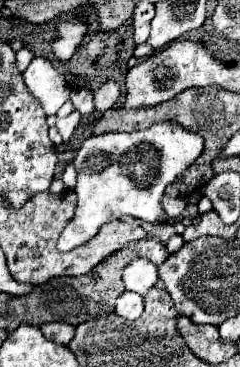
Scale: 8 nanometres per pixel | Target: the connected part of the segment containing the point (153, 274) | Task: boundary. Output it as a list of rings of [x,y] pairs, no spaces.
[[[134,259],[126,269],[124,269],[124,285],[128,291],[134,291],[138,295],[146,295],[156,283],[160,281],[158,277],[158,267],[150,263],[148,259]]]

